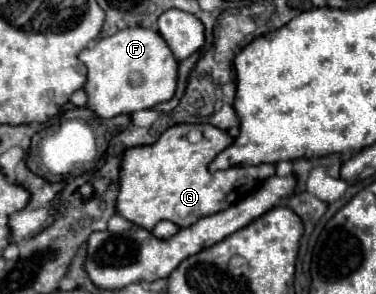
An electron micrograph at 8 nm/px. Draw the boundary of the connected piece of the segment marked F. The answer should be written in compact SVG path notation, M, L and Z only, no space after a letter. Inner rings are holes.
M128 27L110 37L96 41L94 47L88 47L78 53L78 59L86 65L86 85L84 91L88 95L86 107L98 119L110 119L116 115L130 115L142 109L150 109L158 103L172 99L176 91L178 79L178 61L170 55L166 43L154 29L144 27ZM130 71L138 71L142 75L142 83L132 87L128 81Z

